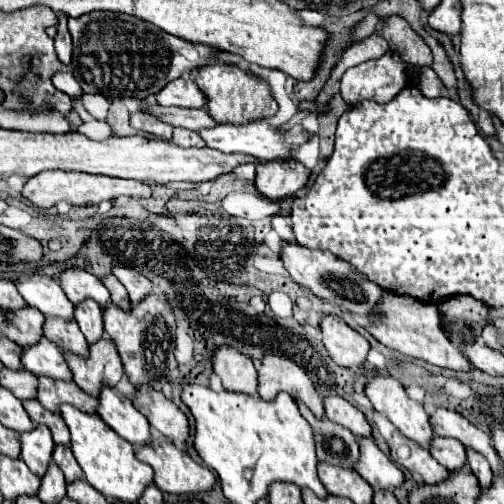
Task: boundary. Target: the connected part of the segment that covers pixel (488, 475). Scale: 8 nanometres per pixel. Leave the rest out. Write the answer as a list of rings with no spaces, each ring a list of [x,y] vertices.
[[[466,448],[466,460],[468,460],[472,472],[476,474],[480,486],[482,488],[490,486],[490,482],[492,482],[492,468],[490,468],[488,460],[482,454],[478,454],[476,450],[470,450],[470,448]]]

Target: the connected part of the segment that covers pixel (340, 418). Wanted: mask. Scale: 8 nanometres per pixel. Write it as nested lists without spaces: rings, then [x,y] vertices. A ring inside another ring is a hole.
[[[340,396],[324,398],[324,410],[326,410],[326,418],[330,418],[332,422],[338,422],[340,426],[346,426],[358,438],[372,436],[372,428],[366,422],[364,414],[358,408],[354,408],[350,402],[346,402],[344,398]]]

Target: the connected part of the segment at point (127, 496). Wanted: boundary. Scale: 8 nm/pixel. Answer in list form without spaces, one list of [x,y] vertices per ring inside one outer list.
[[[62,404],[60,416],[64,418],[70,430],[70,448],[86,476],[86,482],[92,484],[106,498],[136,502],[142,496],[144,488],[152,482],[154,472],[150,470],[150,466],[146,466],[134,456],[132,444],[114,434],[114,430],[110,430],[110,426],[106,426],[106,422],[98,418],[98,414],[88,414],[70,404]]]

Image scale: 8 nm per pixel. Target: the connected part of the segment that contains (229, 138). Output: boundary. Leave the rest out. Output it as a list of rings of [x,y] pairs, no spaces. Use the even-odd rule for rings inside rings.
[[[256,120],[256,122],[248,122],[244,126],[232,126],[232,124],[220,124],[214,126],[210,130],[200,130],[200,136],[204,138],[208,148],[220,150],[224,154],[232,154],[232,152],[240,152],[240,154],[250,154],[262,162],[266,160],[288,160],[292,156],[292,150],[296,146],[302,146],[304,142],[308,142],[310,132],[302,130],[298,134],[294,132],[282,132],[274,126],[270,126],[266,120]]]

